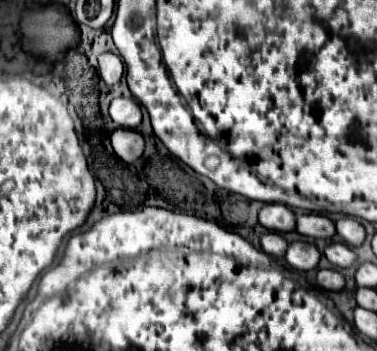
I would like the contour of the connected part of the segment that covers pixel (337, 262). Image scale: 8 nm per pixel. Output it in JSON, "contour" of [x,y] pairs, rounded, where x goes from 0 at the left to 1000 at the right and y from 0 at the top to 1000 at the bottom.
{"contour":[[[878,692],[862,709],[862,732],[899,766],[920,766],[920,761],[942,755],[942,738],[947,738],[936,709],[926,698],[915,698],[915,692]]]}

